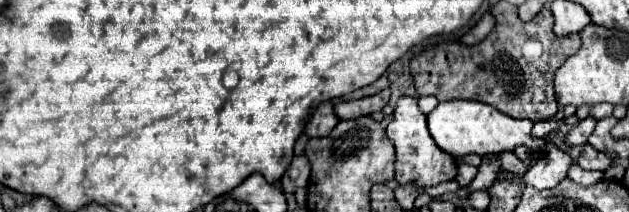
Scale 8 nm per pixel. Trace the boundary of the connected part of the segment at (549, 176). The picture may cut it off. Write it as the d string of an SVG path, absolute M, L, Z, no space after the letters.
M547 145L545 153L537 159L537 163L529 167L525 175L515 174L515 177L519 183L527 183L537 189L551 189L561 179L567 177L567 171L571 165L575 165L575 159L569 153L561 151L555 145Z

